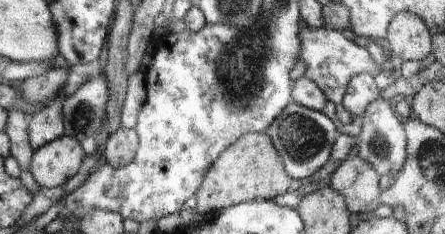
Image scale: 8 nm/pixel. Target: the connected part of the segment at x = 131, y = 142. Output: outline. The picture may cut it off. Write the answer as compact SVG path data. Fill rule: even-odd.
M120 127L110 135L106 146L102 150L103 162L109 164L113 170L129 165L140 148L140 137L134 128Z

